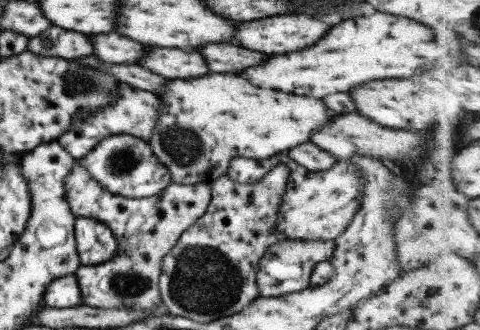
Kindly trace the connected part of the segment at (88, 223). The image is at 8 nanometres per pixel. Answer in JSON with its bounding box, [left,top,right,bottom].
[75,216,119,266]

